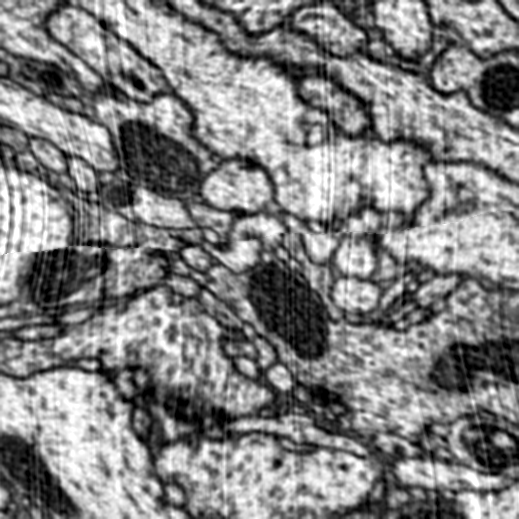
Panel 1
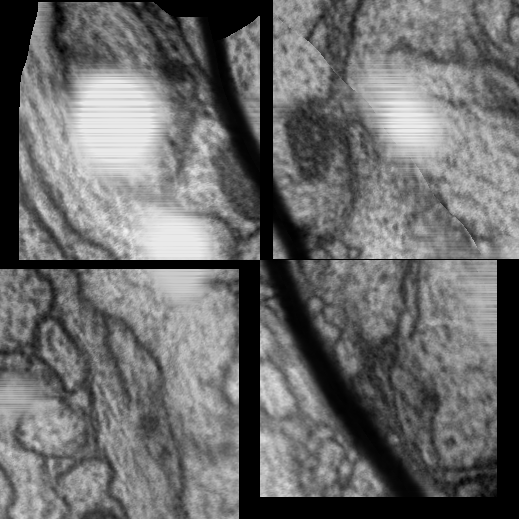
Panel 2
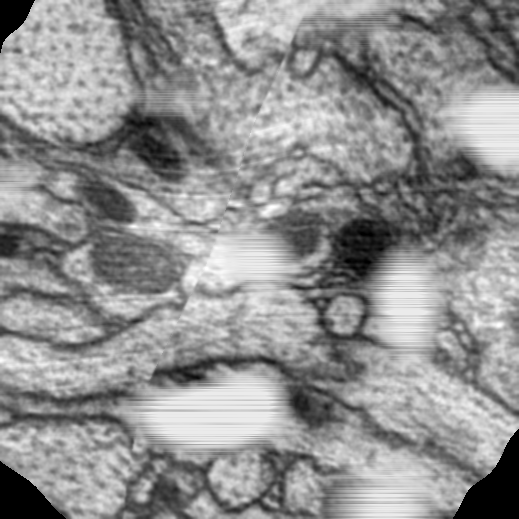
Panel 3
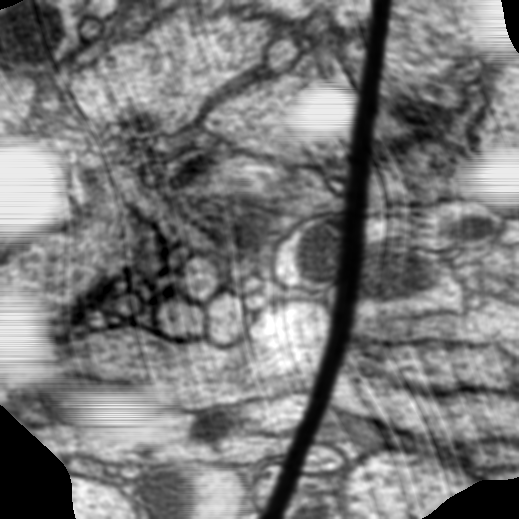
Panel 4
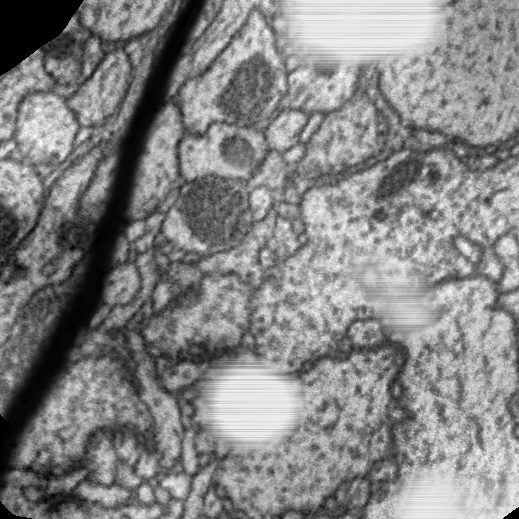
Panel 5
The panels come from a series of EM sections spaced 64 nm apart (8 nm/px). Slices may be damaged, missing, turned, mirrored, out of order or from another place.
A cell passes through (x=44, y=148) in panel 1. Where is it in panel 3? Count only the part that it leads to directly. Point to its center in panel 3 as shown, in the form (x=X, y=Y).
(x=29, y=173)

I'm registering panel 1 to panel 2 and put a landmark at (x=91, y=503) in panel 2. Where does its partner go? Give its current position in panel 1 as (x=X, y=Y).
(x=474, y=77)

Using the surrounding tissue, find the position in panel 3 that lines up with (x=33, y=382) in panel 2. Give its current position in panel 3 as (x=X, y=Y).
(x=191, y=465)

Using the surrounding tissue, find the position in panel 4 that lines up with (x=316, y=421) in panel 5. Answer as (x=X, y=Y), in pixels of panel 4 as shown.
(x=182, y=75)

